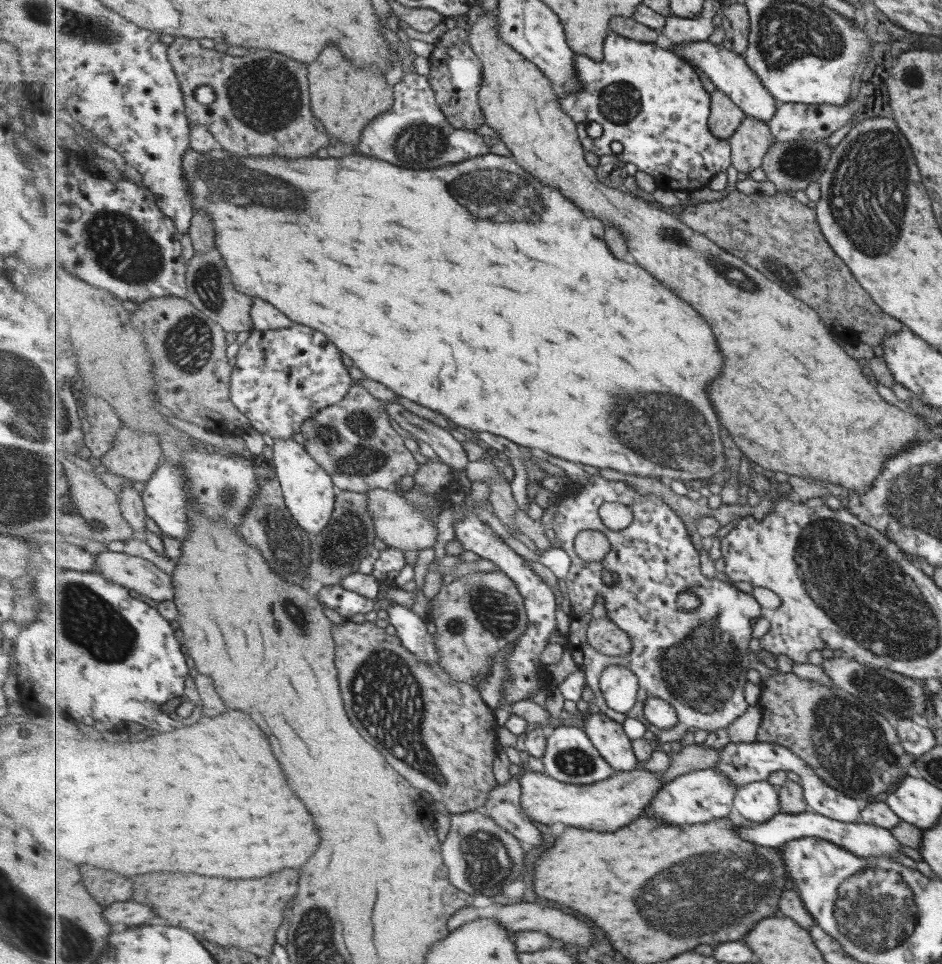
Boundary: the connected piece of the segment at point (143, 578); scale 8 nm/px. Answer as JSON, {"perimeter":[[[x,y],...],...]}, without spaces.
{"perimeter":[[[103,550],[97,555],[97,570],[107,581],[136,591],[158,604],[176,598],[172,574],[166,574],[145,558]]]}

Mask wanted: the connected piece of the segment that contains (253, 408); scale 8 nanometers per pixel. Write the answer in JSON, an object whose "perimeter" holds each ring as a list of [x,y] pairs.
{"perimeter":[[[294,322],[293,326],[289,328],[273,329],[272,331],[261,331],[253,328],[249,339],[239,346],[239,351],[234,360],[235,370],[232,374],[232,401],[245,416],[249,417],[255,429],[262,433],[267,433],[273,439],[293,439],[293,434],[302,432],[304,424],[306,424],[309,419],[313,418],[313,416],[316,416],[327,407],[332,407],[337,403],[344,402],[344,399],[348,396],[348,392],[352,390],[352,387],[355,385],[354,381],[351,380],[351,376],[349,376],[349,370],[347,370],[347,366],[345,366],[344,354],[340,348],[337,348],[323,332],[313,330],[313,328],[307,328],[305,324],[295,324]]]}

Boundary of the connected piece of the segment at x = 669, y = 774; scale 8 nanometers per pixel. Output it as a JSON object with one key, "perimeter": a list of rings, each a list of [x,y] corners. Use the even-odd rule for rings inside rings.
{"perimeter":[[[684,743],[683,749],[671,758],[669,768],[661,775],[663,784],[673,782],[684,774],[714,768],[721,760],[721,749],[703,745]]]}

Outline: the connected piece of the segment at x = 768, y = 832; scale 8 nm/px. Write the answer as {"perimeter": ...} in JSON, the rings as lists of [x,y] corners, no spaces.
{"perimeter":[[[811,810],[799,814],[781,812],[767,822],[747,822],[745,825],[739,825],[739,832],[746,841],[757,843],[766,847],[782,847],[784,844],[791,843],[793,840],[809,838],[821,838],[829,840],[831,844],[840,845],[841,848],[848,849],[859,857],[869,858],[869,856],[881,857],[887,856],[905,869],[913,871],[916,863],[909,857],[899,851],[899,841],[889,833],[888,829],[878,827],[877,825],[860,822],[841,822],[833,820],[831,817],[821,816]]]}

